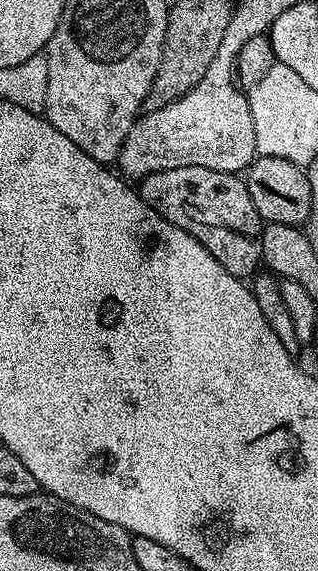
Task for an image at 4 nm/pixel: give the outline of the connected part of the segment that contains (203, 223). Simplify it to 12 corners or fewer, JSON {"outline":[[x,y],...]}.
{"outline":[[180,166],[138,195],[226,272],[263,263],[241,175]]}

